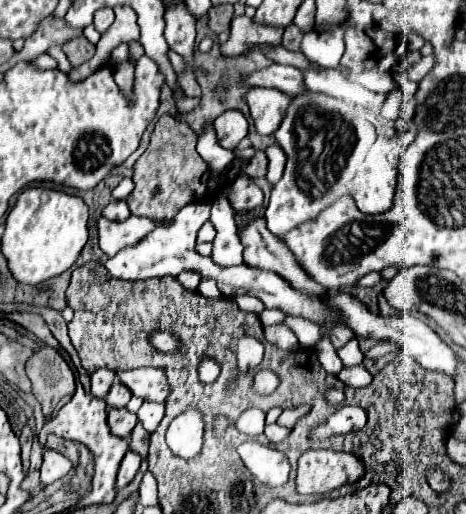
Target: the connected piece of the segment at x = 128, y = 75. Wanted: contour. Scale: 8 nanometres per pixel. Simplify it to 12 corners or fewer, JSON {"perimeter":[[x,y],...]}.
{"perimeter":[[134,63],[114,71],[120,91],[130,97],[134,89]]}

